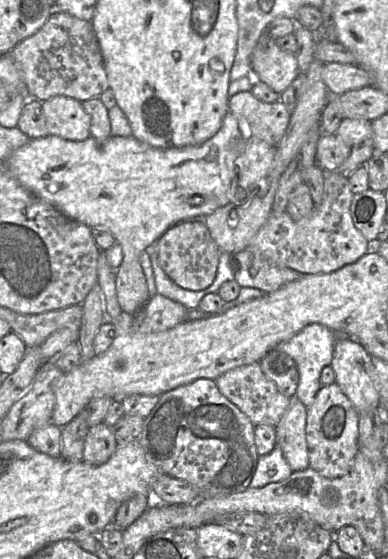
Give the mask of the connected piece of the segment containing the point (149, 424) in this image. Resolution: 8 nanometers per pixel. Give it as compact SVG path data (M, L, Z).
M200 378L160 395L144 419L138 442L164 474L192 485L202 498L223 497L250 485L259 457L254 428L250 419L219 391L215 380Z

